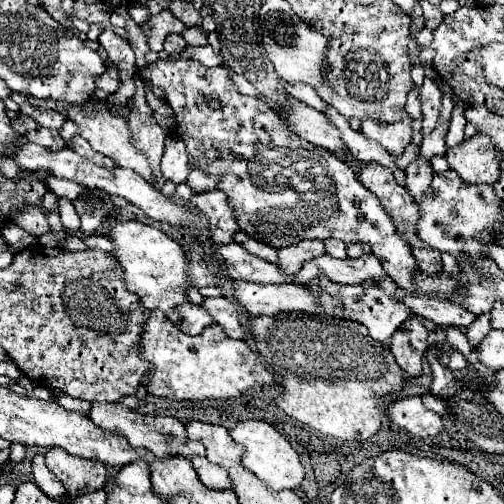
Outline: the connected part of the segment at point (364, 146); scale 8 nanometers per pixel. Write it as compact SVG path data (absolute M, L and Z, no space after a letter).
M328 107L326 117L340 129L342 139L346 141L348 149L352 151L356 161L362 163L378 163L378 165L386 166L392 171L394 179L402 187L406 186L406 172L394 165L394 157L390 157L386 153L386 149L380 149L380 145L376 145L374 141L368 141L360 131L354 131L348 121L344 117L340 117L340 113L336 113L336 109Z

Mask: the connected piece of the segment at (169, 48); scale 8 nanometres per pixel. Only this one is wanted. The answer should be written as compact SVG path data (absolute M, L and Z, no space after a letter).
M172 33L172 35L168 35L166 41L164 41L164 51L166 51L166 53L182 53L184 45L186 45L184 37L178 35L178 33Z

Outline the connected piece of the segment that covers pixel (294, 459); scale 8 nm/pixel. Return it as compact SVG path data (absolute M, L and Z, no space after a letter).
M242 421L230 431L232 439L244 447L242 465L252 471L258 479L266 481L272 489L296 489L304 479L304 469L298 461L298 453L294 447L268 423L264 421Z

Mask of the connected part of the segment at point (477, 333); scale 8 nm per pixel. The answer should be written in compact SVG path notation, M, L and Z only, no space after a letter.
M484 313L484 315L480 315L480 317L468 327L466 337L468 337L468 341L470 341L474 347L478 347L478 345L482 343L482 339L484 339L490 331L492 331L492 327L490 327L490 315Z

